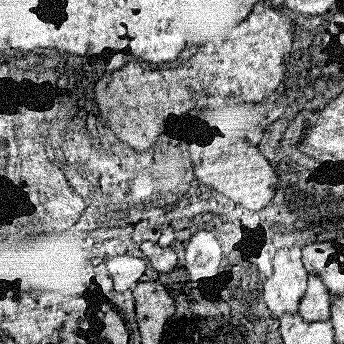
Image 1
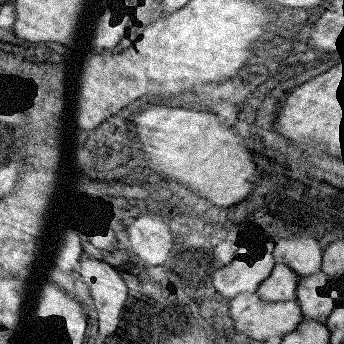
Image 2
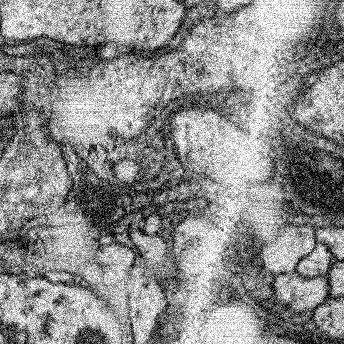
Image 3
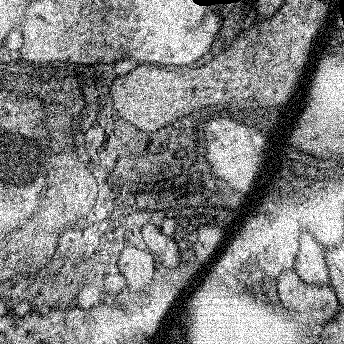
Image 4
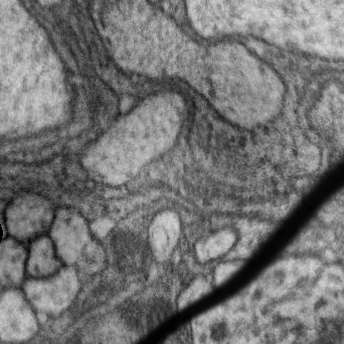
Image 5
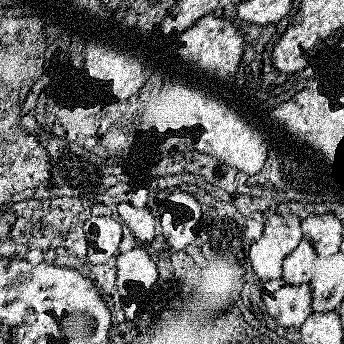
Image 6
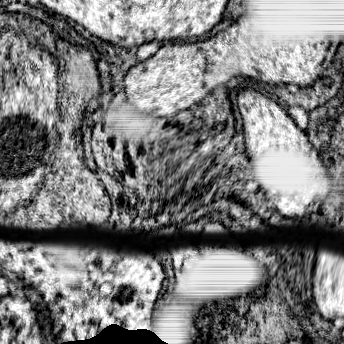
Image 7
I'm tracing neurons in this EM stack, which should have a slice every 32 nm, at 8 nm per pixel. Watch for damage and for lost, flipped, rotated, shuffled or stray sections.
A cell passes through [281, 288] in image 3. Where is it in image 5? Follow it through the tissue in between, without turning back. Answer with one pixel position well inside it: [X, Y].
[51, 296]

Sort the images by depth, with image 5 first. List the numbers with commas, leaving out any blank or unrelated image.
5, 7, 4, 2, 1, 3, 6

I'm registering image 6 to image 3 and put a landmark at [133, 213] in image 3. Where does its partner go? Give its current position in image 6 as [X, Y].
[121, 183]

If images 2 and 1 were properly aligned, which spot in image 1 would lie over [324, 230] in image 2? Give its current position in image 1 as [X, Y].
[343, 229]

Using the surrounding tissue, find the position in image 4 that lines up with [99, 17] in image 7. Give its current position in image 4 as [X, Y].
[80, 47]

